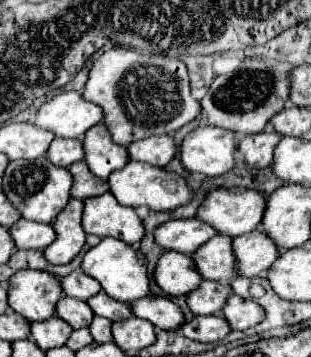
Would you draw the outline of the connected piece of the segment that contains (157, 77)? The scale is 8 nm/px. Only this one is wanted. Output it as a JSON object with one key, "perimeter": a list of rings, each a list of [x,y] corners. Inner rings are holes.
{"perimeter":[[[126,48],[106,50],[94,60],[82,96],[102,108],[102,122],[108,126],[112,140],[120,146],[148,136],[172,136],[202,112],[190,94],[188,72],[182,60]]]}

